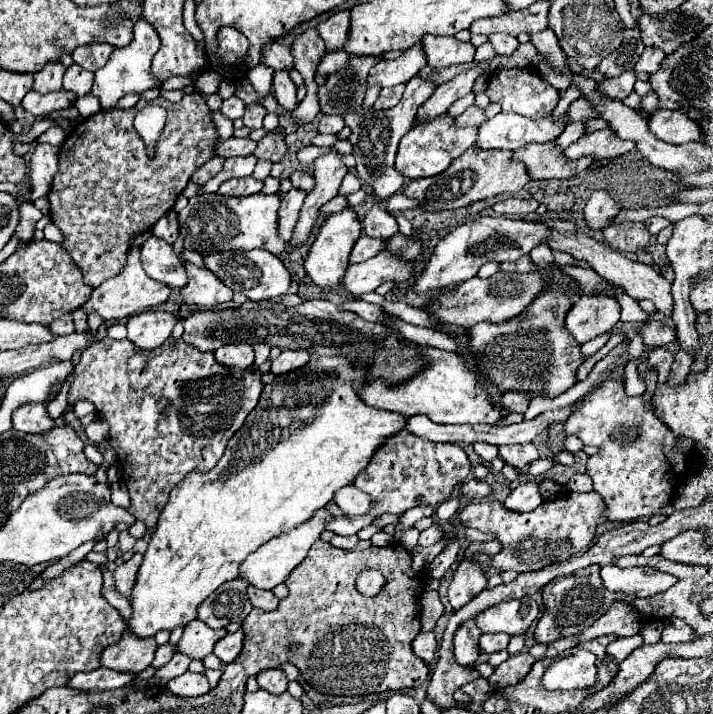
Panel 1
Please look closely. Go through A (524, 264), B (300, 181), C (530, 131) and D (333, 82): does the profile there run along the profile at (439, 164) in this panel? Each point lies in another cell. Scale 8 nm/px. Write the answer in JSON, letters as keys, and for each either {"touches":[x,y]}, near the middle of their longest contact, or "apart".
{"A":"apart","B":"apart","C":{"touches":[477,135]},"D":{"touches":[396,151]}}

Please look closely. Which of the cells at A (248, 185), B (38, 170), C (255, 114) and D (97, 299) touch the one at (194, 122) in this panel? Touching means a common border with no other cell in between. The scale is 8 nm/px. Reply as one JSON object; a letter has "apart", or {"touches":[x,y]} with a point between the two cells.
{"A":"apart","B":{"touches":[56,171]},"C":"apart","D":{"touches":[116,273]}}

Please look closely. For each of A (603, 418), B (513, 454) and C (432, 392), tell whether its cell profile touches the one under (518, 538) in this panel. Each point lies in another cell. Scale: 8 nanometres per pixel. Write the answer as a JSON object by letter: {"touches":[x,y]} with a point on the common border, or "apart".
{"A":{"touches":[602,501]},"B":"apart","C":"apart"}

